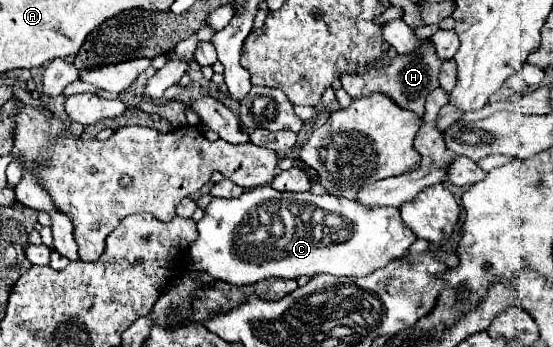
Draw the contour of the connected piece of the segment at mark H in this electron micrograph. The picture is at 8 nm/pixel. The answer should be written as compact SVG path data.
M423 40L421 46L417 50L413 50L411 54L393 54L393 56L387 56L385 60L369 66L363 74L345 74L341 78L341 84L343 84L343 90L351 98L369 96L373 92L385 92L389 98L397 100L397 104L401 104L401 108L413 110L421 116L425 110L427 94L439 86L439 80L437 80L439 68L441 68L441 58L437 56L433 42Z

